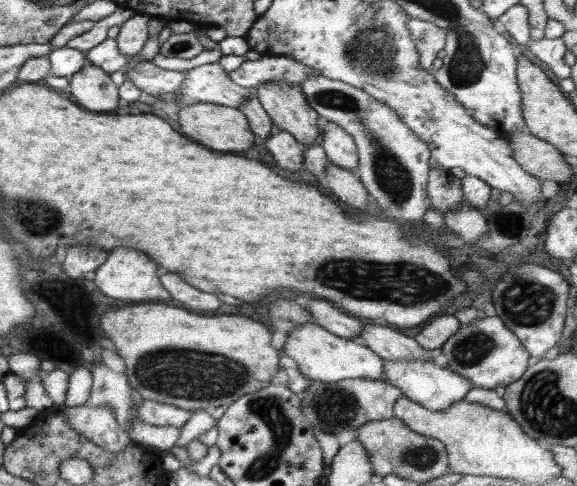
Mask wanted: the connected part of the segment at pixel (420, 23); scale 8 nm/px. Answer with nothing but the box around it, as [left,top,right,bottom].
[406,18,446,72]

